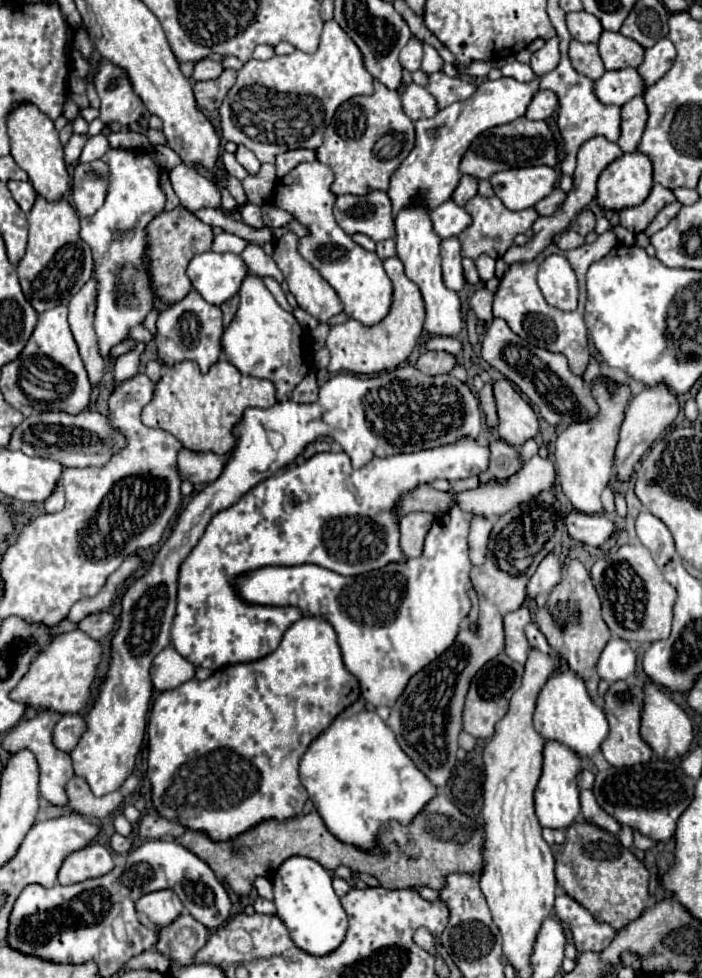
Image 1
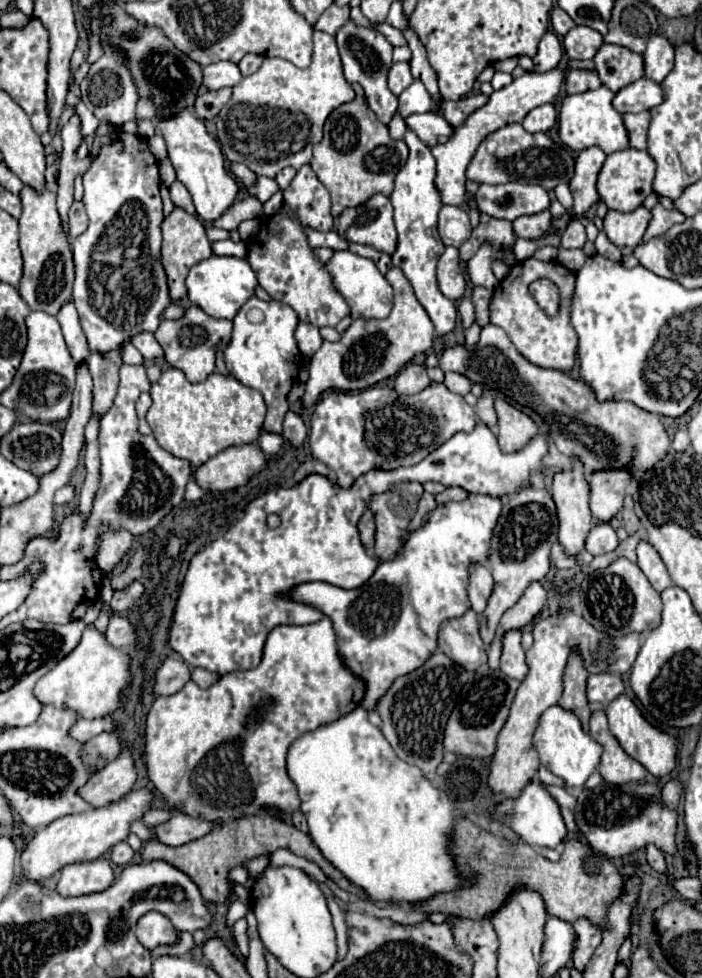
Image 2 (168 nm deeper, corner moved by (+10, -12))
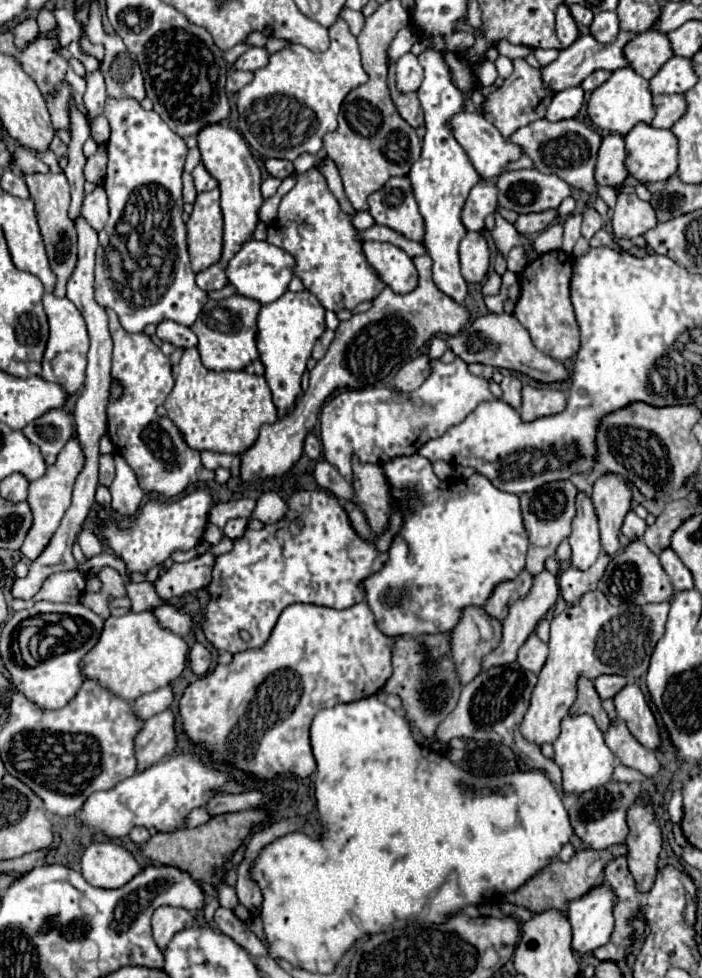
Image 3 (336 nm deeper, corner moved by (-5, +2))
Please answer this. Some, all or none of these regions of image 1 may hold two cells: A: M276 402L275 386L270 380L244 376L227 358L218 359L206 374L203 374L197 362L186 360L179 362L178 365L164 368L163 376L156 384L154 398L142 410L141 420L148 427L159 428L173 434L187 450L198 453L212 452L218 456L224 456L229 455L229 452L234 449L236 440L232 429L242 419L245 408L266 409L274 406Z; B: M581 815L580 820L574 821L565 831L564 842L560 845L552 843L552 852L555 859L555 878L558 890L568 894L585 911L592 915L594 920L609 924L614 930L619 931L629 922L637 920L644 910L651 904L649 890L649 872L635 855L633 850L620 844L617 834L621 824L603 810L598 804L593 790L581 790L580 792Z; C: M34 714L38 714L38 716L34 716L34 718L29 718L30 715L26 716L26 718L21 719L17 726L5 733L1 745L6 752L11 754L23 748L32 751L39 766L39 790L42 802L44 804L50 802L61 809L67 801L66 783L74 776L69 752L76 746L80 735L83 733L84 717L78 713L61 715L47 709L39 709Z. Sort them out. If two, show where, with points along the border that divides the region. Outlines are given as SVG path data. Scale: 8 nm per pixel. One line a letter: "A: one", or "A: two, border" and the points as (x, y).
A: one
B: two, border (581, 819), (590, 821), (603, 830), (616, 835)
C: two, border (61, 715), (52, 728), (51, 741), (59, 749), (68, 753)

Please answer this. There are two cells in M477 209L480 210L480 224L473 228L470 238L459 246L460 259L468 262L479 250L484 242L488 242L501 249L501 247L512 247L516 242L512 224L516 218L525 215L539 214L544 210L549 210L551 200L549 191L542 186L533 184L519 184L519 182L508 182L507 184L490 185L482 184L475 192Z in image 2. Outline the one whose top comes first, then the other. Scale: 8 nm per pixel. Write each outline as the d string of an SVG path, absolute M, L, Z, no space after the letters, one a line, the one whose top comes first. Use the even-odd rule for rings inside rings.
M482 184L475 192L477 209L491 218L509 220L525 215L539 214L549 210L551 200L549 191L533 184Z
M481 213L479 222L480 224L478 224L476 228L473 228L470 238L459 246L460 259L464 262L468 262L484 242L488 242L489 244L492 244L492 246L495 246L495 248L501 249L501 247L505 246L512 247L517 240L514 236L514 229L512 229L512 224L509 220L491 218L488 214Z

